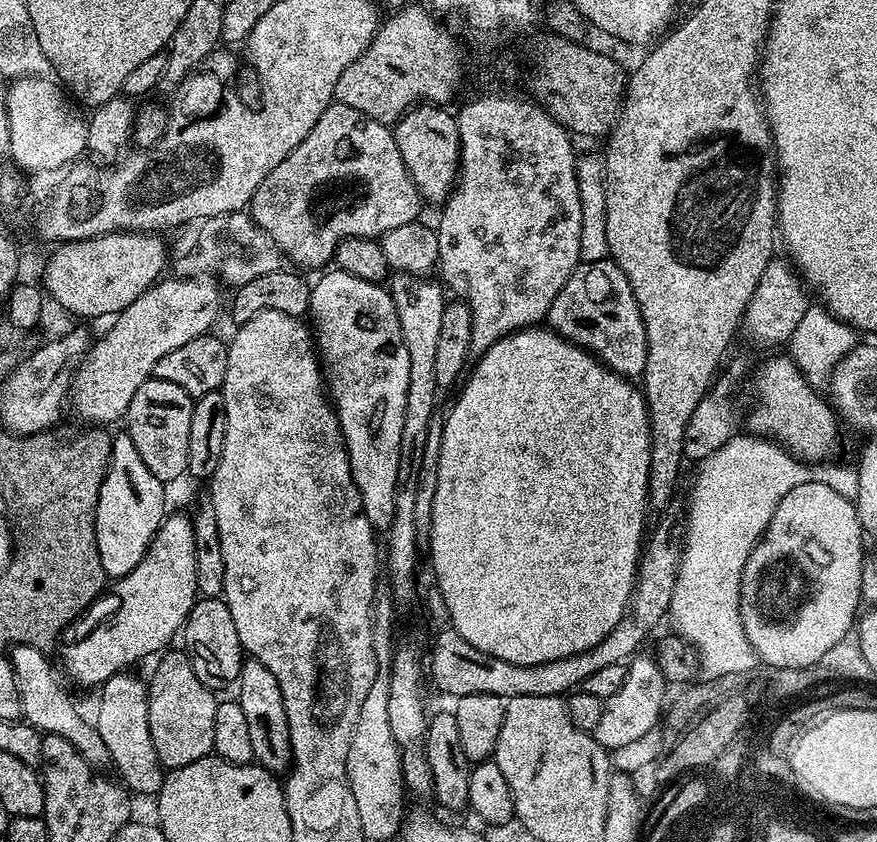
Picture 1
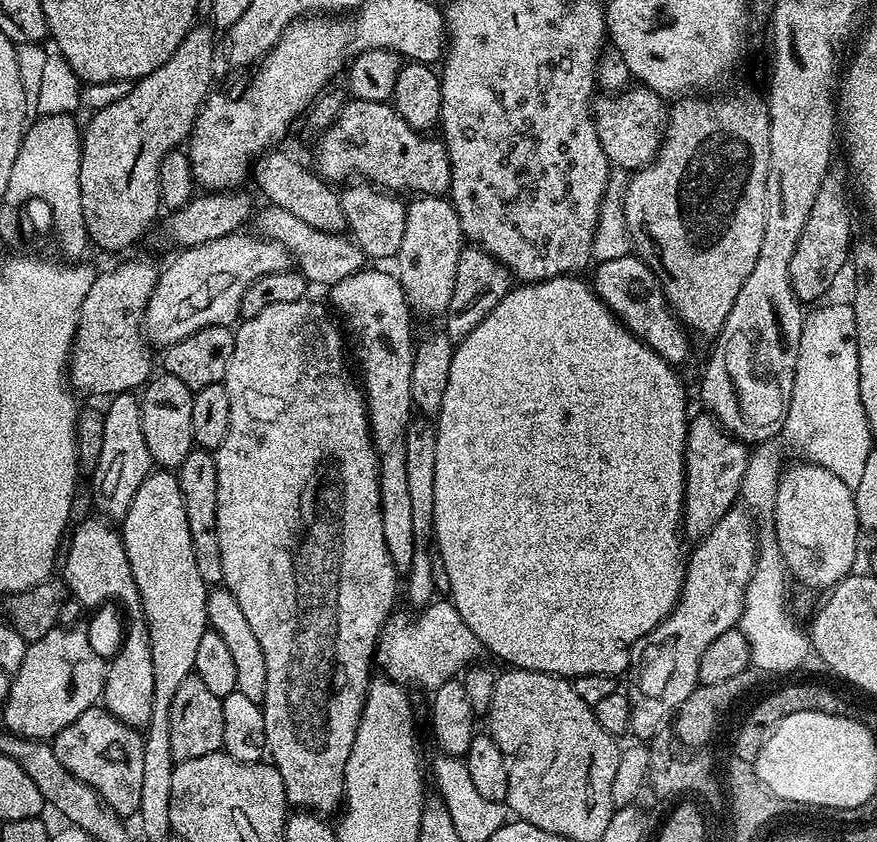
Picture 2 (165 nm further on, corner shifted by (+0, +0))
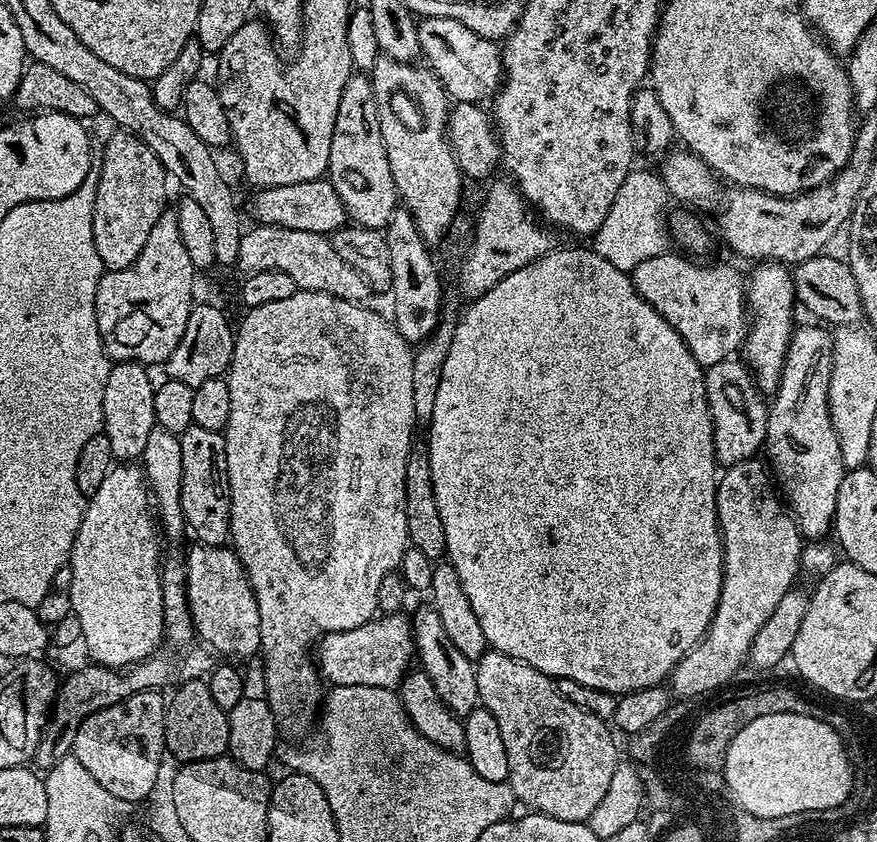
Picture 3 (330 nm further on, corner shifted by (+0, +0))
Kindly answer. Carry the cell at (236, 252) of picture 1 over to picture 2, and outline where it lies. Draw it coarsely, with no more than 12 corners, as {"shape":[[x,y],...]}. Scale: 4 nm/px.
{"shape":[[264,206],[255,231],[285,248],[309,285],[365,267],[352,238]]}

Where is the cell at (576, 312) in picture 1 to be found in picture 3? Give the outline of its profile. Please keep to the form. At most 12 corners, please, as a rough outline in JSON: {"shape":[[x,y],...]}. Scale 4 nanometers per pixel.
{"shape":[[666,250],[638,294],[706,370],[741,351],[746,276]]}

